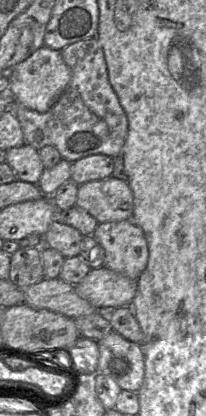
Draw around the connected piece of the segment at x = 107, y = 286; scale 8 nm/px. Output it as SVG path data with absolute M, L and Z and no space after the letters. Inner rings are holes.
M102 266L91 269L74 287L76 293L97 310L111 311L130 306L137 290L137 280Z

